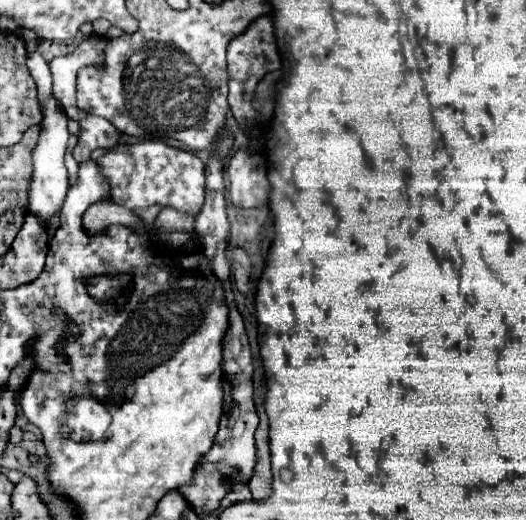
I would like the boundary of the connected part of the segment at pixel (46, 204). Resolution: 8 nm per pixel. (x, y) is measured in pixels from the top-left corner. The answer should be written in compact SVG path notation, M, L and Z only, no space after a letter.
M50 95L44 103L42 103L42 123L40 123L40 139L32 151L32 181L30 181L30 189L28 189L28 209L38 215L42 221L50 221L50 217L54 215L54 211L60 209L66 191L70 187L68 183L68 173L64 167L64 151L66 151L66 141L68 141L68 129L66 129L66 113L62 109L62 105L58 103L58 99L54 95Z

